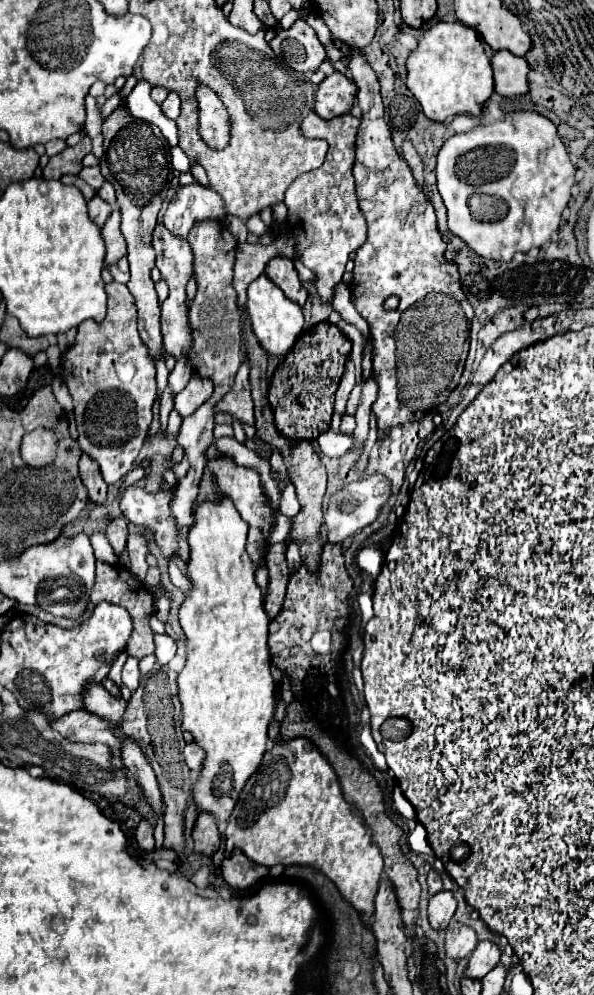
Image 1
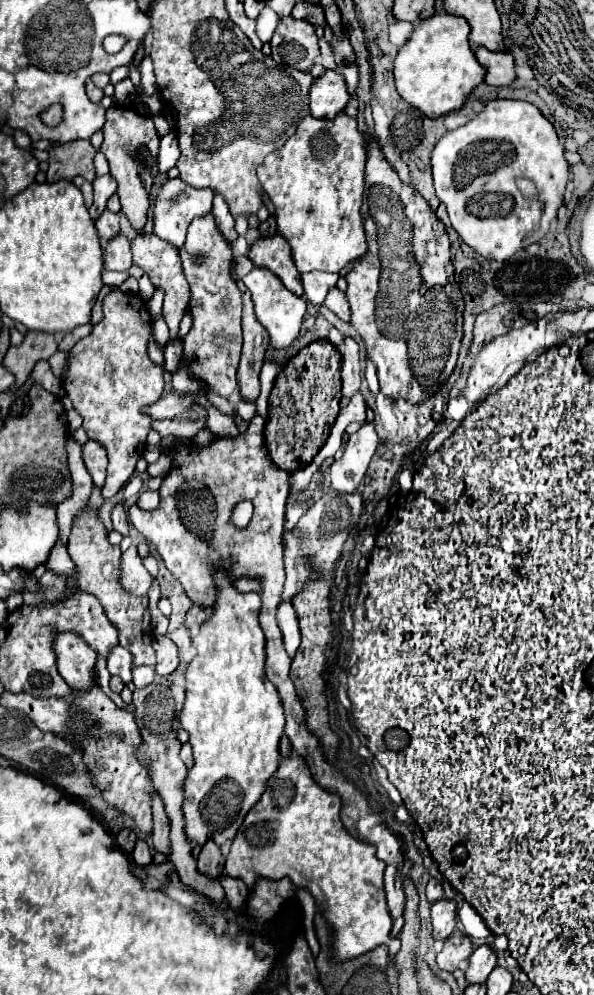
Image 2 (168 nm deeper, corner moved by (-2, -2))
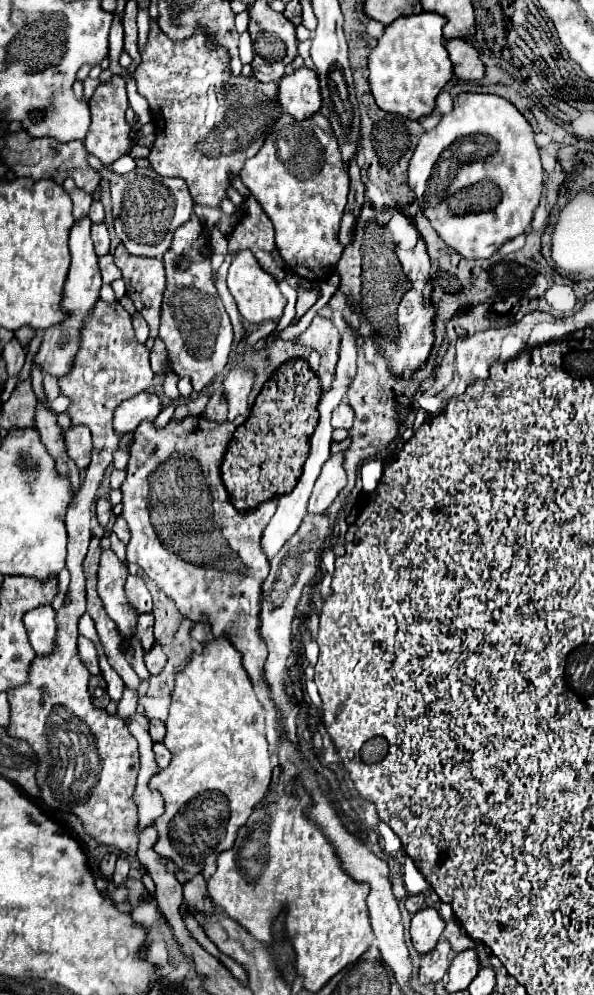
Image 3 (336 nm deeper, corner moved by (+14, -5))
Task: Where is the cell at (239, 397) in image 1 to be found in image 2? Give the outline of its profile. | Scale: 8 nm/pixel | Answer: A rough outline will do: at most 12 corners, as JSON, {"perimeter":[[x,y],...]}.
{"perimeter":[[248,288],[242,292],[244,348],[238,386],[244,400],[260,394],[260,368],[268,332],[254,314]]}

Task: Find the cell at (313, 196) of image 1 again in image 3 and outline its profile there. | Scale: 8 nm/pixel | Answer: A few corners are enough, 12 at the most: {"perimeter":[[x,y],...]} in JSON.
{"perimeter":[[282,115],[240,179],[294,273],[344,251],[350,179],[330,121]]}

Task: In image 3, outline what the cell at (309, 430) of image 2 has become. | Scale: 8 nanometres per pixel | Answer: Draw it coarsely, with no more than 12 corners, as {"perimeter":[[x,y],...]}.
{"perimeter":[[282,363],[234,433],[222,481],[236,509],[294,489],[320,379]]}

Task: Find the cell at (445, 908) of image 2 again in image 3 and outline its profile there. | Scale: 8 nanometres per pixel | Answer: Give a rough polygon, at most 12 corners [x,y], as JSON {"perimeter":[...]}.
{"perimeter":[[434,907],[412,917],[410,935],[418,953],[432,951],[444,919]]}

